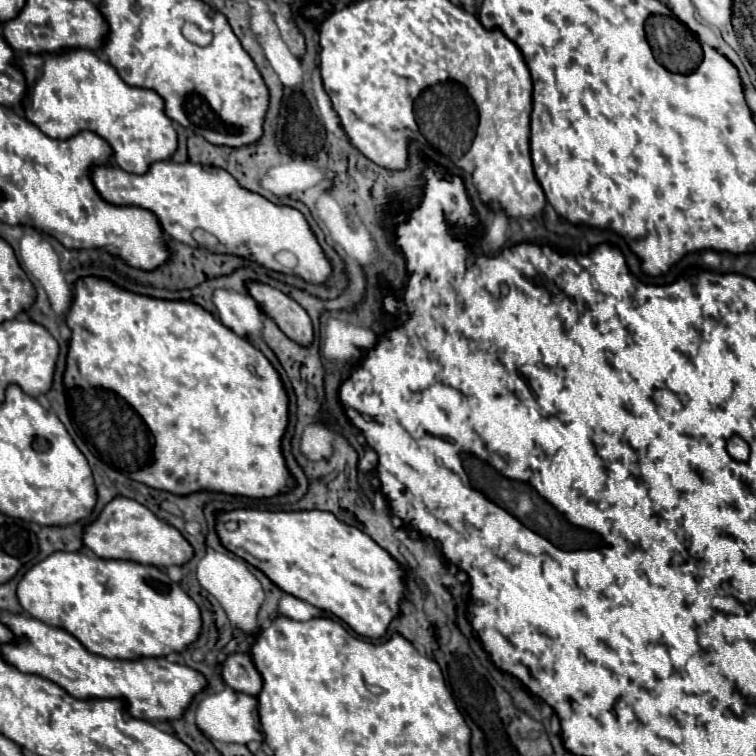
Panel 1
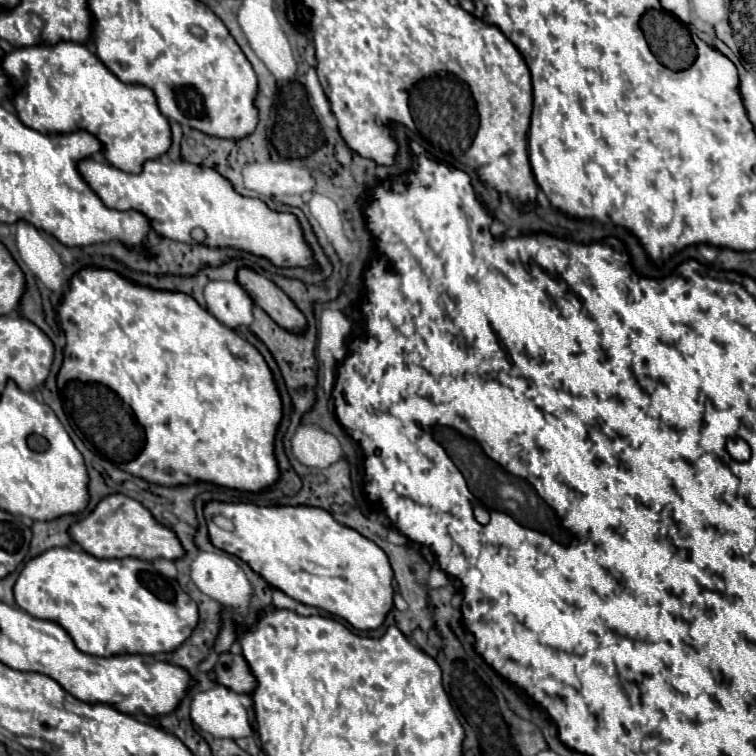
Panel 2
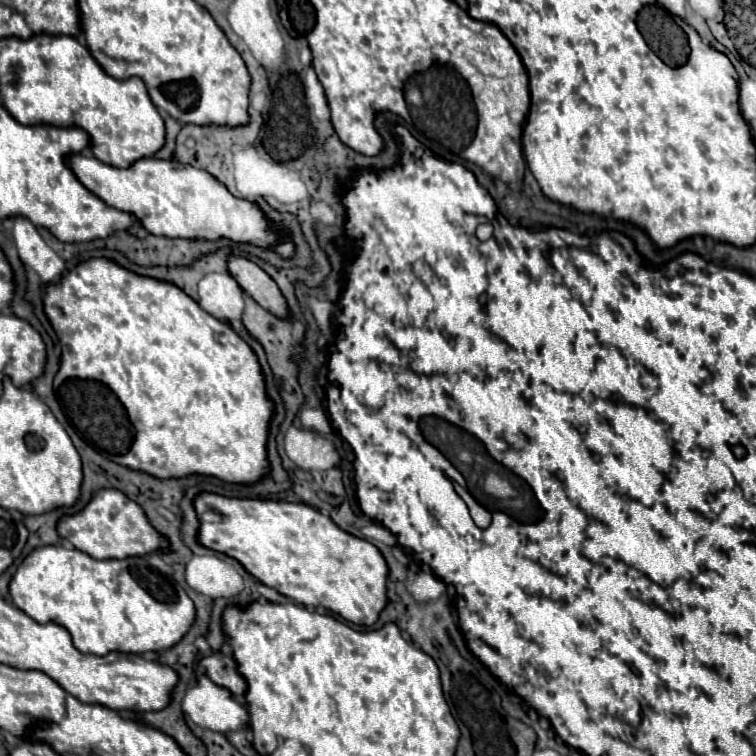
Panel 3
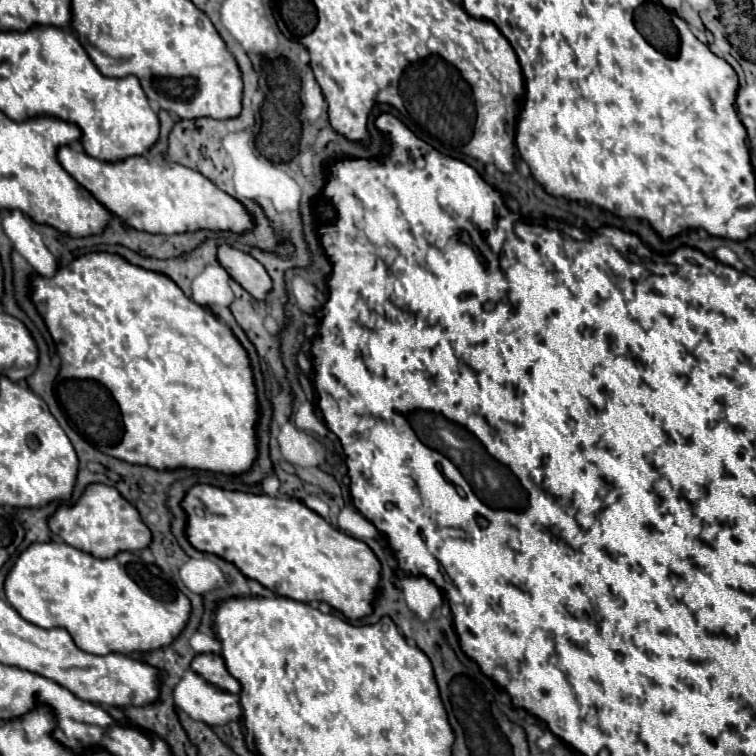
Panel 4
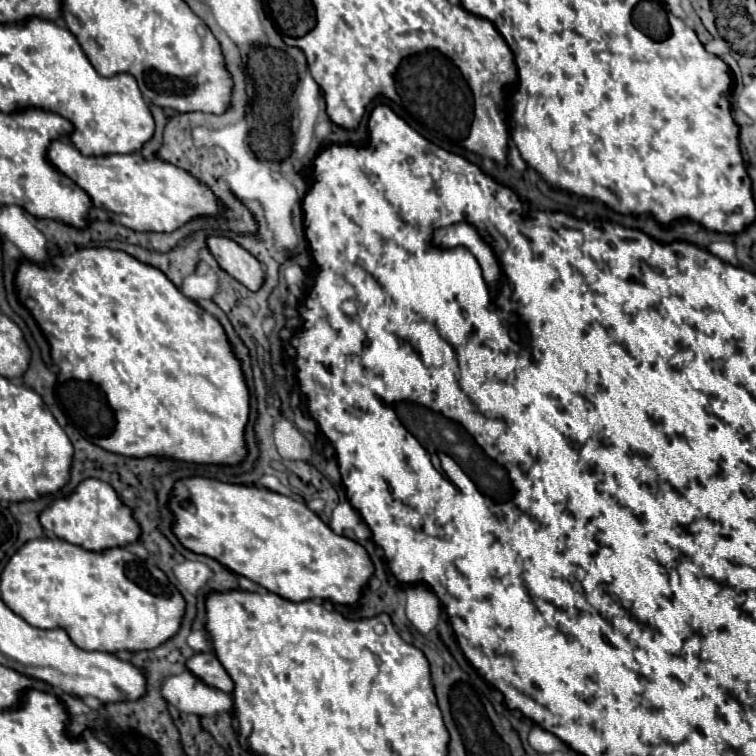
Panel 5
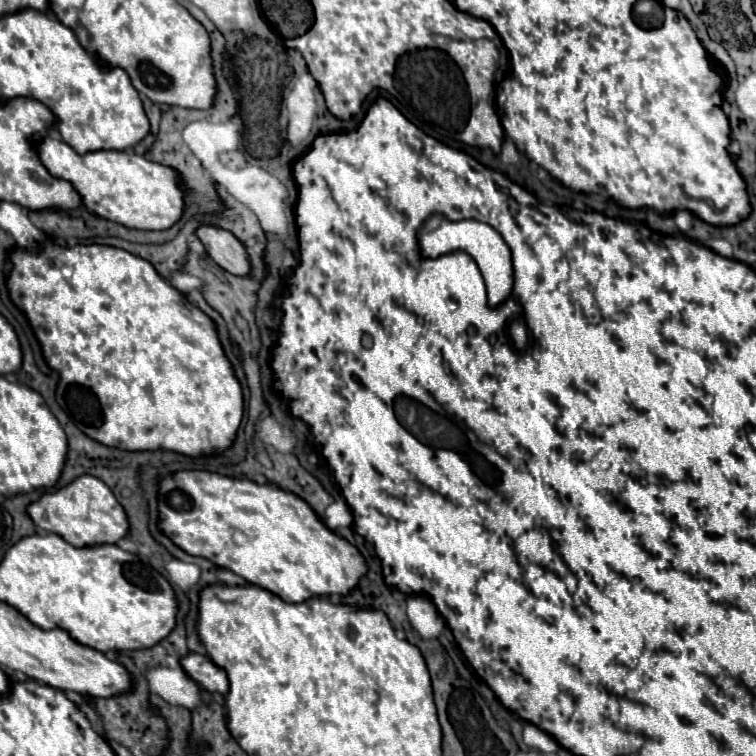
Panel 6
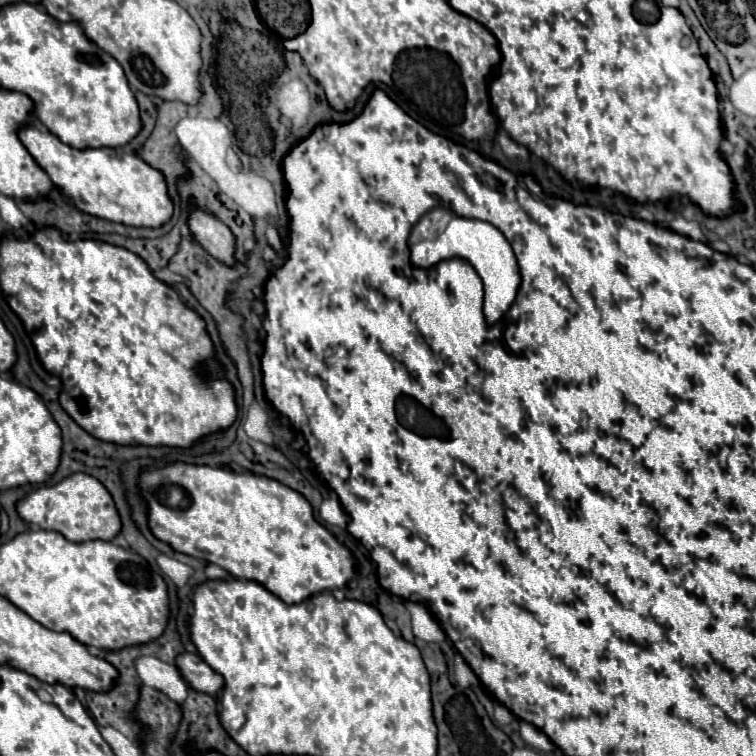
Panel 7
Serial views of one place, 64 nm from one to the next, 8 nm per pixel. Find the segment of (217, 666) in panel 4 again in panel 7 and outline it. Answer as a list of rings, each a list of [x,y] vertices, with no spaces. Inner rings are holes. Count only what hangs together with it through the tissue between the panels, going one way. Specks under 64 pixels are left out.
[[[182,652],[176,658],[176,668],[180,670],[182,678],[188,682],[192,690],[206,692],[206,694],[216,694],[222,688],[222,676],[216,674],[198,654]]]

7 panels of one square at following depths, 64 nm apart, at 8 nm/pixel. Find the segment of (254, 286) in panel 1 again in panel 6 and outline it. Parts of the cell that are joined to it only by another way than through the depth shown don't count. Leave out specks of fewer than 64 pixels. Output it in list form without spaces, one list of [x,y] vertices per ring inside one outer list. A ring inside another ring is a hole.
[[[200,224],[196,228],[196,236],[204,244],[208,256],[218,266],[228,270],[230,274],[238,274],[238,276],[246,276],[248,274],[248,270],[250,270],[248,256],[244,252],[242,242],[232,232],[222,230],[218,226]]]

